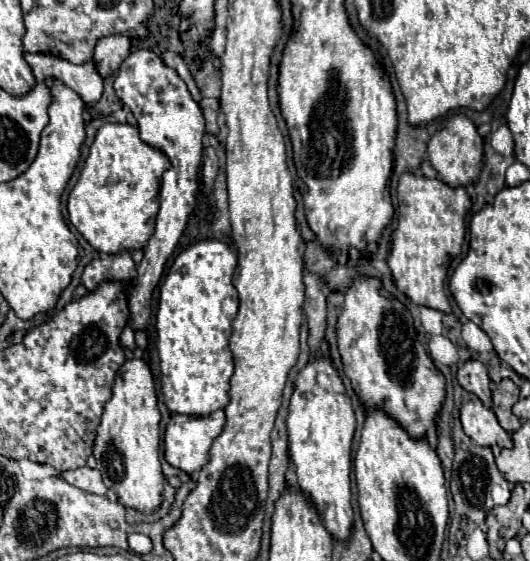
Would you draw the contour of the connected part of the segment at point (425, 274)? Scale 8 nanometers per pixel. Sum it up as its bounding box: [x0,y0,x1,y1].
[388,173,472,313]

